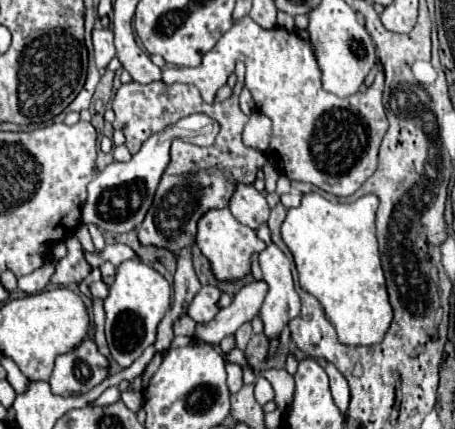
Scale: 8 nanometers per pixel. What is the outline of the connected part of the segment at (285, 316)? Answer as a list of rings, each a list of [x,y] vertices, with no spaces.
[[[268,243],[258,261],[268,285],[268,293],[260,309],[264,335],[268,339],[278,339],[282,329],[300,313],[300,297],[294,289],[290,261],[274,243]]]

